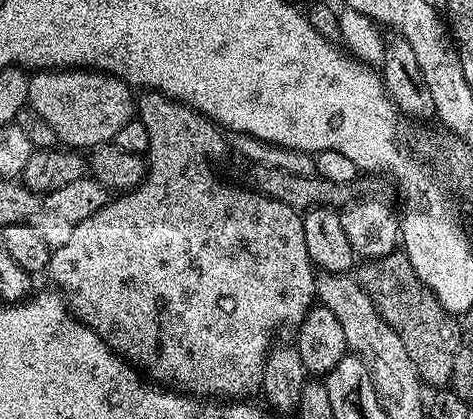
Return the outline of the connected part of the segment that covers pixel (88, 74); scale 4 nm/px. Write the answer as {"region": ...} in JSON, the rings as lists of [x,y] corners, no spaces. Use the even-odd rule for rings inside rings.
{"region":[[[85,68],[35,71],[28,82],[26,103],[37,114],[43,116],[63,145],[75,150],[93,150],[100,144],[113,142],[116,134],[120,134],[124,125],[136,116],[136,96],[131,85],[125,84],[118,76],[109,76],[107,72],[96,72]]]}

